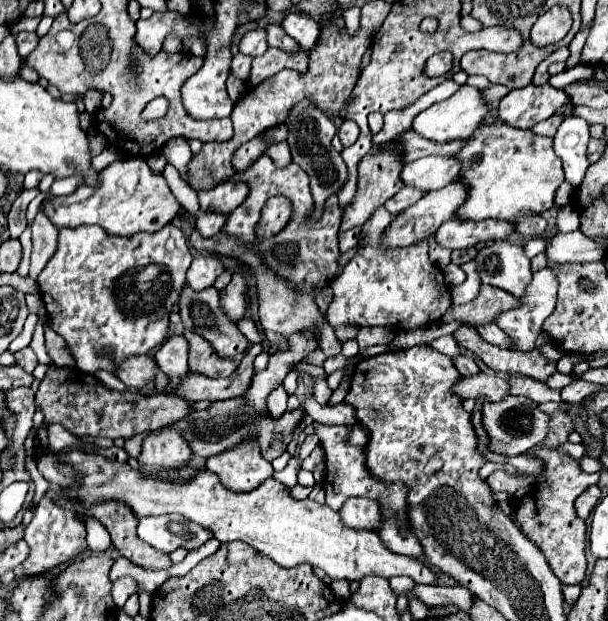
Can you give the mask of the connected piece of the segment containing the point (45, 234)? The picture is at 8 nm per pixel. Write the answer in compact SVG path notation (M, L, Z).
M39 211L33 219L33 223L29 225L29 229L31 229L31 235L33 235L33 253L31 253L29 275L33 279L37 279L41 269L49 261L49 257L55 253L57 227L51 223L51 219L47 219L47 215L43 211Z

